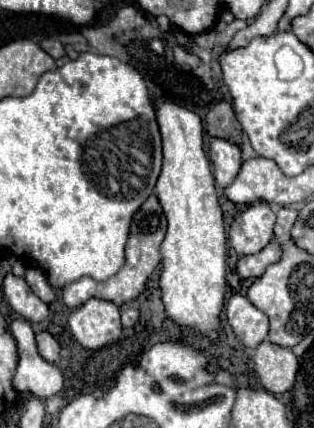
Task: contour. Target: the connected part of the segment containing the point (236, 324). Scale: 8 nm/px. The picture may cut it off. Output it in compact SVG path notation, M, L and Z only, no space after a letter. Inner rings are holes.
M233 294L229 298L227 322L237 340L247 348L257 348L269 334L269 318L241 294Z

